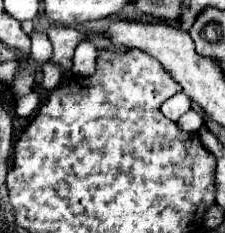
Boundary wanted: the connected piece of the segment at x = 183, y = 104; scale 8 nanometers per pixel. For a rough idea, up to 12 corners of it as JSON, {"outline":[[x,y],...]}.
{"outline":[[183,92],[161,104],[163,116],[177,122],[191,108]]}

